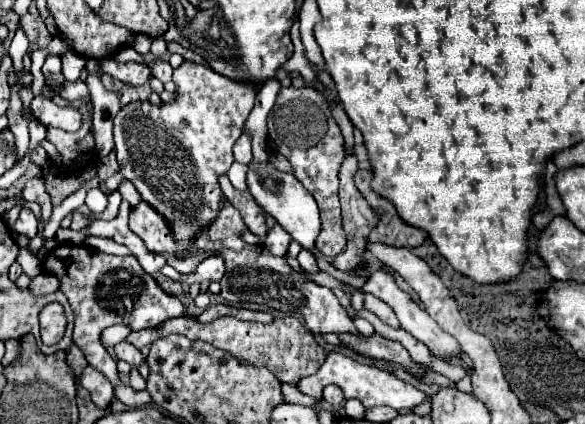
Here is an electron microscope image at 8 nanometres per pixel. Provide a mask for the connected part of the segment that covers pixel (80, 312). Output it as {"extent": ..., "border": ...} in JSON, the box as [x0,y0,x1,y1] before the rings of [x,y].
{"extent":[43,244,183,408],"border":[[[61,244],[53,248],[43,264],[49,264],[47,274],[59,278],[59,290],[69,298],[69,304],[75,308],[75,332],[73,342],[85,354],[85,360],[95,370],[103,372],[107,380],[117,389],[116,397],[131,408],[139,408],[152,402],[149,393],[135,391],[124,385],[118,374],[117,366],[100,340],[101,330],[113,324],[131,324],[131,328],[149,328],[157,326],[167,318],[183,316],[183,302],[165,292],[151,274],[147,274],[135,256],[111,256],[99,250],[77,246],[77,244]]]}

